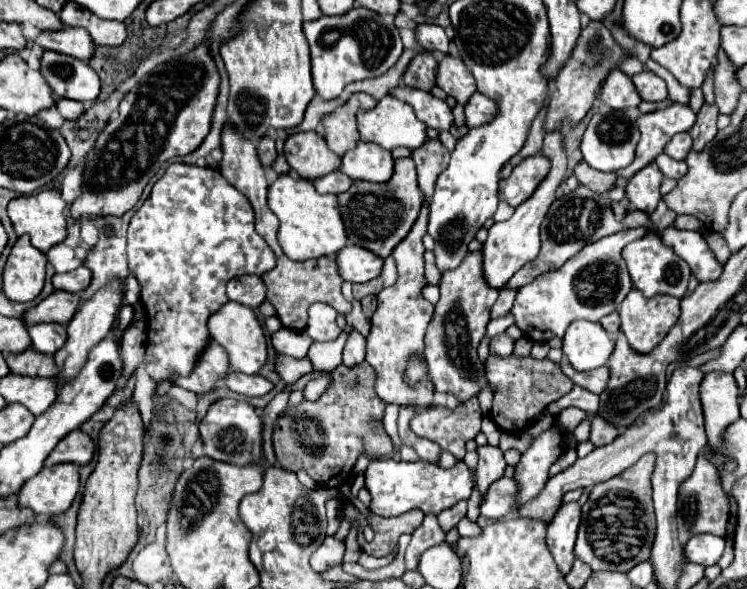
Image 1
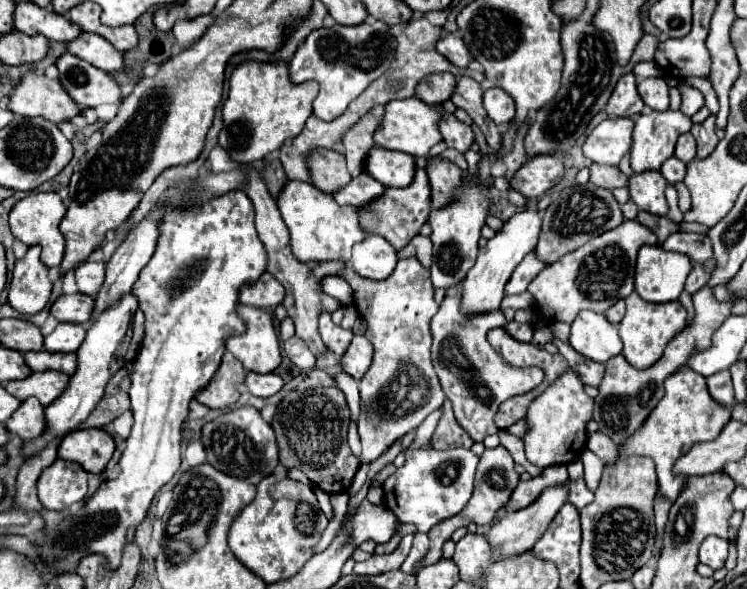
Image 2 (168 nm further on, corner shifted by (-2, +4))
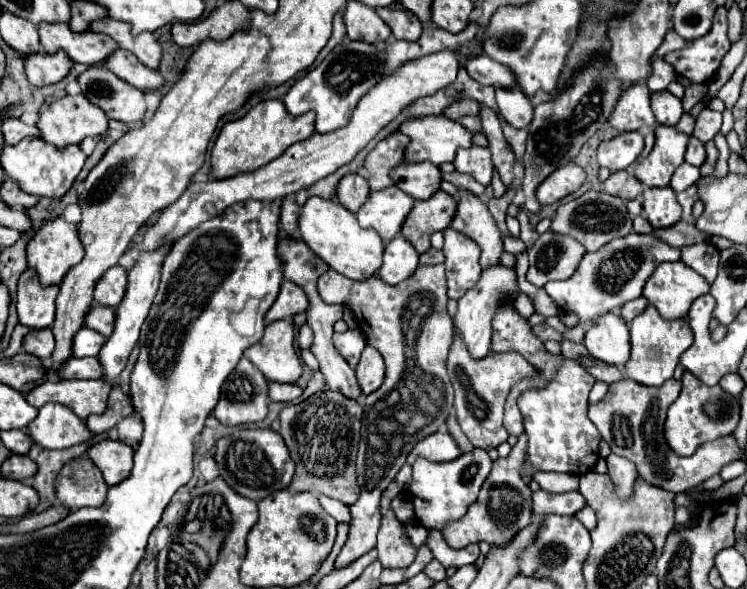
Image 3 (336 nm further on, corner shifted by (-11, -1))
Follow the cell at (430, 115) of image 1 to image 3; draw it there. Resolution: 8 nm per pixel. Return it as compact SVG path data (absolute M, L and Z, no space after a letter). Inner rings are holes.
M472 146L468 150L460 150L460 154L456 154L454 168L462 174L470 174L482 186L490 186L494 166L492 166L488 148Z

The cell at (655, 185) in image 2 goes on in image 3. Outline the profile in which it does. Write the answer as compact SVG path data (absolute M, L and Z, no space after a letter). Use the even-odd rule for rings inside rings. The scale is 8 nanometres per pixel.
M670 186L666 188L644 188L644 218L654 228L668 228L680 220L682 208Z

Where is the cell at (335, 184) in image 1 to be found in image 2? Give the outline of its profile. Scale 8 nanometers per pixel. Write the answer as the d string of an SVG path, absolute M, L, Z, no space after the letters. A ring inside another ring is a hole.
M361 173L359 177L353 177L345 187L341 187L339 191L333 193L335 201L339 205L365 205L367 201L379 197L379 193L383 193L383 185L379 181L375 181L371 175Z

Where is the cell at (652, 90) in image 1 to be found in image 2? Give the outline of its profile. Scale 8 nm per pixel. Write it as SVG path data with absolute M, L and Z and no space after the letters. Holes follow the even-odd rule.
M651 77L637 83L639 95L647 107L655 111L665 111L669 107L669 87L663 77Z

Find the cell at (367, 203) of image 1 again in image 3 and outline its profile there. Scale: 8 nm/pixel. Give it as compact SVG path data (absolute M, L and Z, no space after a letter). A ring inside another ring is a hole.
M442 190L428 200L416 200L412 214L408 214L402 226L402 236L412 242L420 254L424 254L430 248L430 234L436 230L446 230L456 214L456 208L456 198Z

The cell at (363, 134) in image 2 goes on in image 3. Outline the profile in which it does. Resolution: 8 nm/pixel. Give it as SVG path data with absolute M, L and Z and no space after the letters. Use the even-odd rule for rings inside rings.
M396 132L392 136L388 136L386 140L382 140L368 154L364 168L370 172L370 178L368 178L370 190L384 190L394 184L390 178L390 170L396 168L398 164L402 164L408 142L410 142L408 136L404 136L402 132Z

